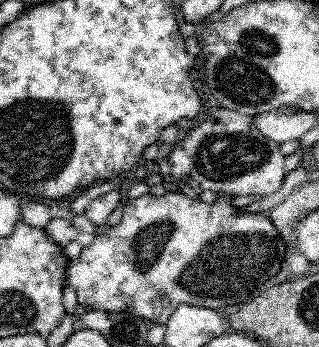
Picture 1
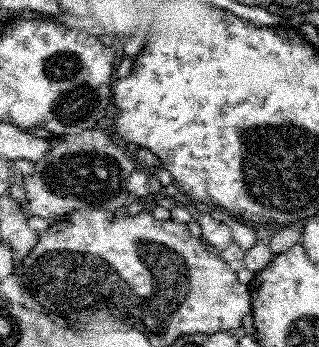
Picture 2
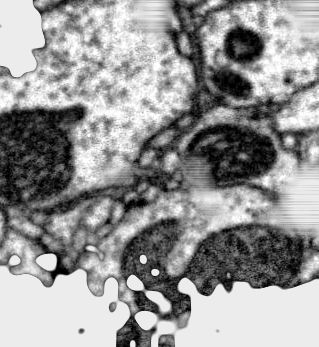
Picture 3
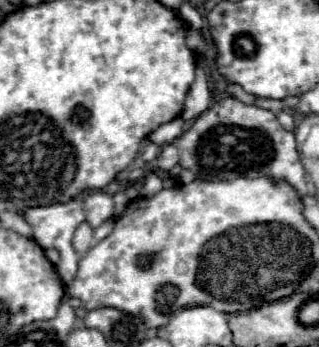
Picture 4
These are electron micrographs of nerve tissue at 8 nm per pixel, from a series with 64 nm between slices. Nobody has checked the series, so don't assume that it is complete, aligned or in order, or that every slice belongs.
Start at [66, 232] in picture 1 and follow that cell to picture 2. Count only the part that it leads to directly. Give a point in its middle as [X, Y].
[257, 257]

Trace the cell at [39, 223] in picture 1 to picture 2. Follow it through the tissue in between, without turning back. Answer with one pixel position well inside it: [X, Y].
[286, 237]

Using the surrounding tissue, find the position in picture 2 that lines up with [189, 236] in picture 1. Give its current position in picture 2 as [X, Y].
[128, 261]

